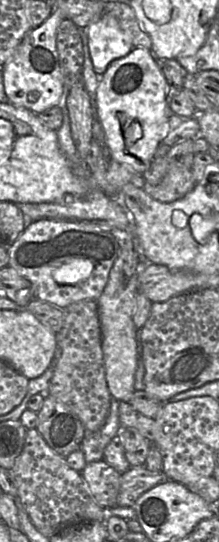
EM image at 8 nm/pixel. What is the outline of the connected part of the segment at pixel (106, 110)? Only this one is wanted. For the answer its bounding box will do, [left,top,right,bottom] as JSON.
[94,48,172,175]

